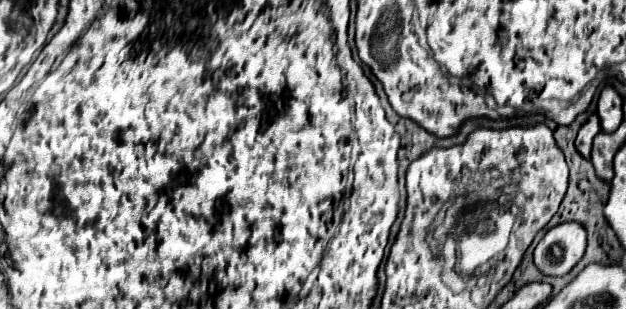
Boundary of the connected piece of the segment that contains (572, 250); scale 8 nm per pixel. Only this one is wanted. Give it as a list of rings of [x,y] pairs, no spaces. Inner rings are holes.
[[[562,222],[550,228],[534,250],[534,264],[542,274],[568,274],[586,250],[586,230],[578,222]]]

